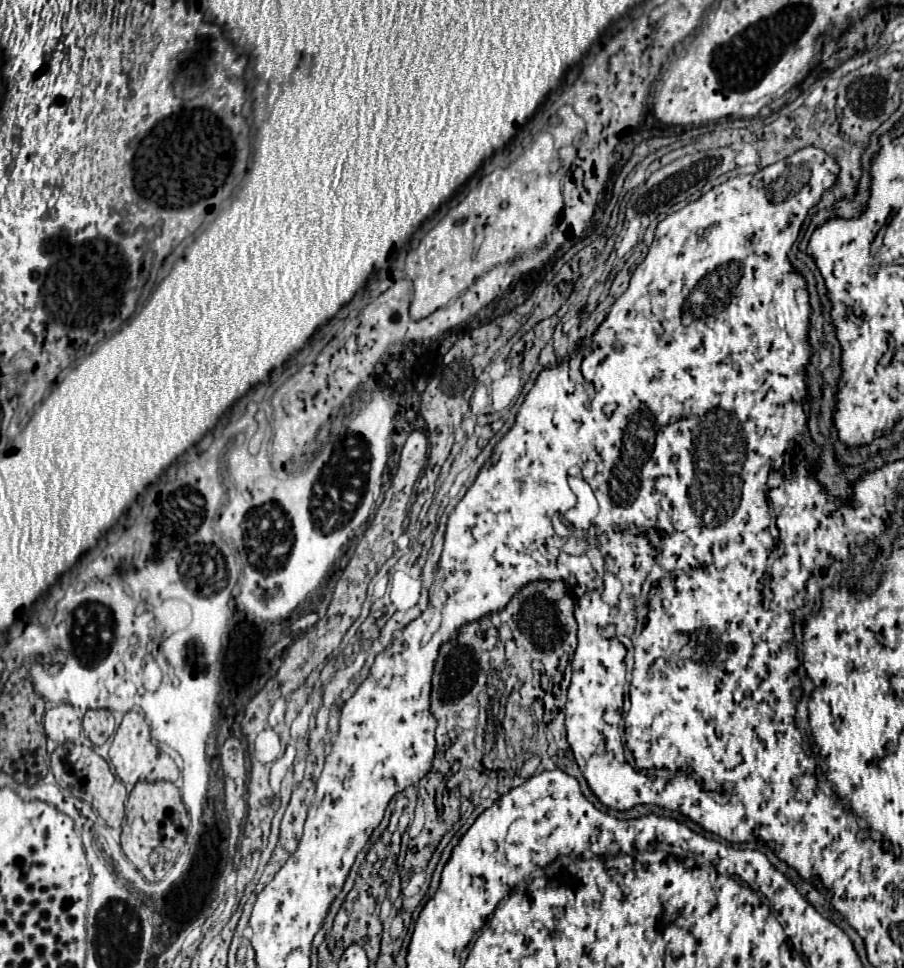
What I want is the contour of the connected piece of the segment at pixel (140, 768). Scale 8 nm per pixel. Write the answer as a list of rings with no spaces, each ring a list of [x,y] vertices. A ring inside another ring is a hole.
[[[129,711],[123,717],[109,749],[117,777],[129,787],[137,781],[147,781],[157,755],[159,749],[151,743],[149,725],[139,713]]]

